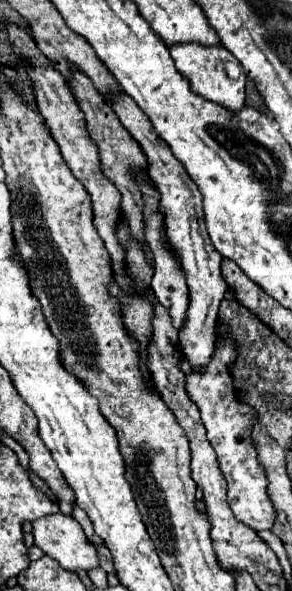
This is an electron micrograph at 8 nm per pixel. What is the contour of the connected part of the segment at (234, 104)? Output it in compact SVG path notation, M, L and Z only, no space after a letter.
M174 44L170 46L170 56L176 62L176 68L182 76L186 76L192 84L192 90L212 102L218 102L232 112L238 112L244 106L244 86L246 86L246 74L238 60L234 60L232 52L228 52L222 46L202 46L202 44Z

